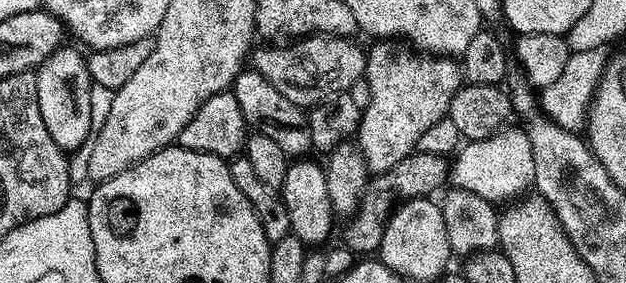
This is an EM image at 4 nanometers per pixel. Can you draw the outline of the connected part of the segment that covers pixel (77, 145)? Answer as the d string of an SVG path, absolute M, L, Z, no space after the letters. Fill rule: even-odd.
M60 47L39 66L35 73L35 82L41 119L45 119L49 135L53 135L53 143L57 143L57 147L65 151L74 151L84 148L93 133L89 115L89 91L93 82L87 70L87 57L75 49L67 48Z

